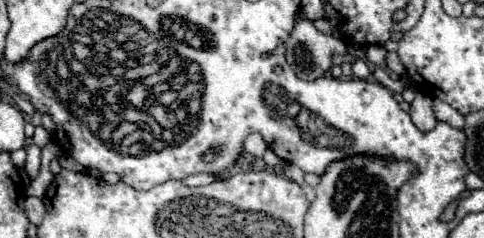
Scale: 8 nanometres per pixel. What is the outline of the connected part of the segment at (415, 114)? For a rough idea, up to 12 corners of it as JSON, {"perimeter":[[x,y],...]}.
{"perimeter":[[418,92],[410,118],[428,132],[436,126],[432,98]]}

